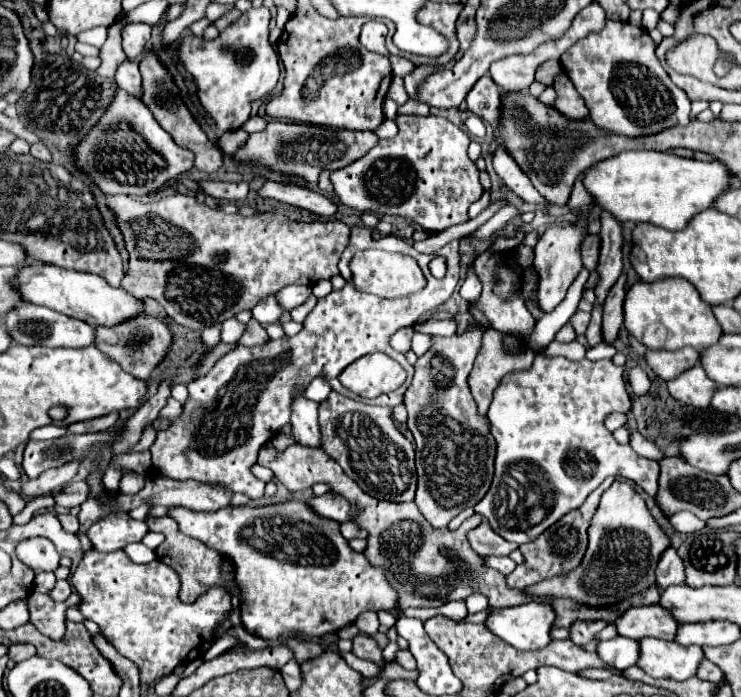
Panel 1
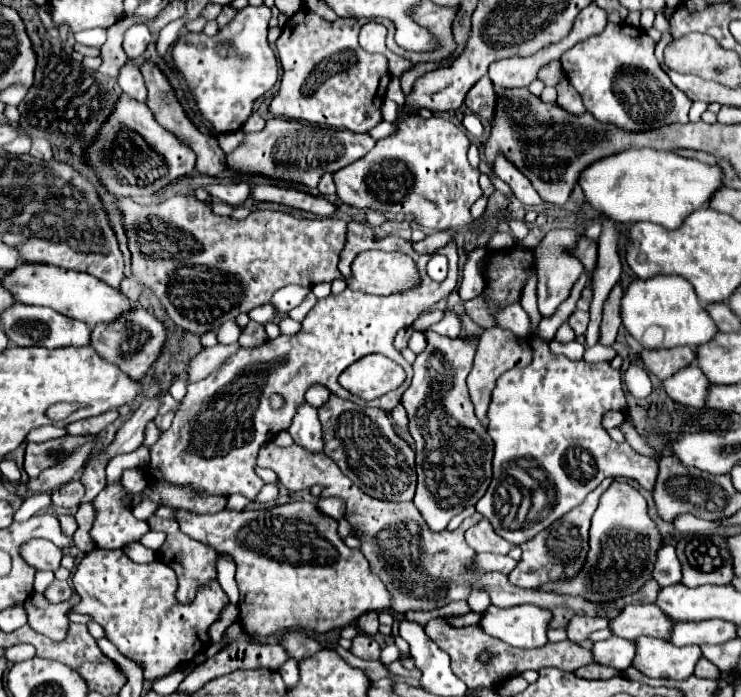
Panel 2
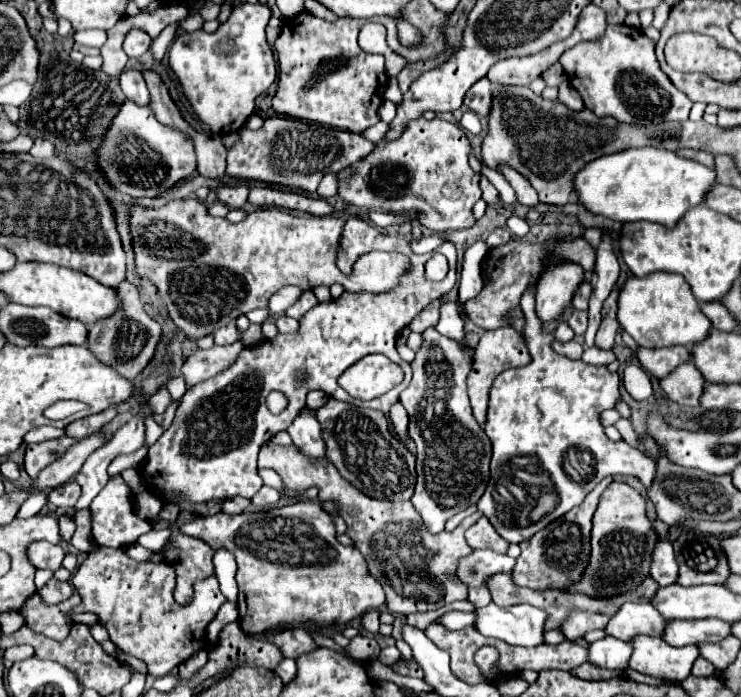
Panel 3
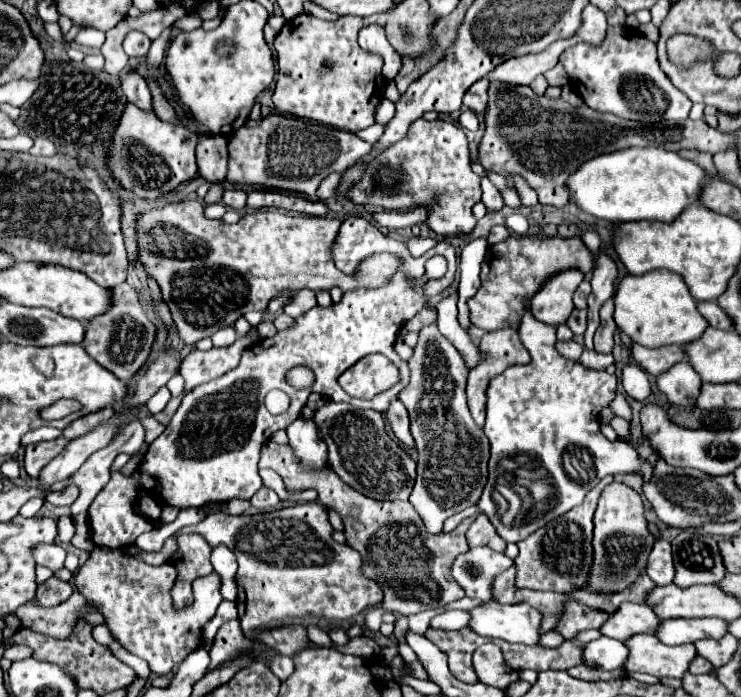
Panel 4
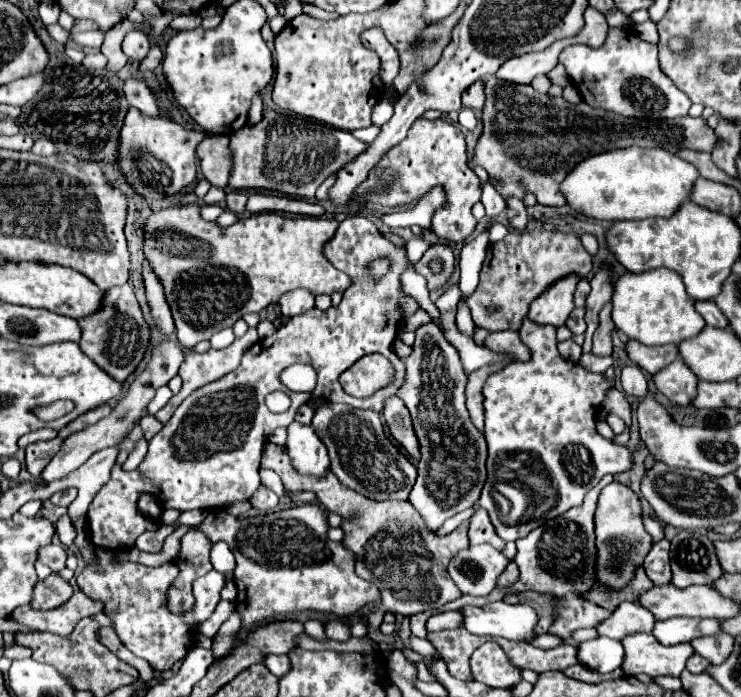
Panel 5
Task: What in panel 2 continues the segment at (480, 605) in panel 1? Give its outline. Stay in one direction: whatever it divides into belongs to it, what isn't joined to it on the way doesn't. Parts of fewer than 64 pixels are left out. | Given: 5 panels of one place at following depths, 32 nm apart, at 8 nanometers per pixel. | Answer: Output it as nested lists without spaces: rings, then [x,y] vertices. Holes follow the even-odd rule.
[[[474,590],[466,602],[470,606],[470,612],[482,612],[488,608],[488,598],[486,598],[486,592],[482,590]]]

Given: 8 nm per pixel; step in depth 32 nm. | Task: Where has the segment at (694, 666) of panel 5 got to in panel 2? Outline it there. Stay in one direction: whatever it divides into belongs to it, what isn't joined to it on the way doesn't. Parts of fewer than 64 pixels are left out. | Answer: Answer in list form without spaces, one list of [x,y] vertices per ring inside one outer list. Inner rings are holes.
[[[702,658],[700,662],[698,662],[698,668],[696,668],[696,672],[694,672],[698,678],[708,678],[708,680],[720,680],[722,678],[722,672],[712,664],[712,662],[708,662],[706,658]]]

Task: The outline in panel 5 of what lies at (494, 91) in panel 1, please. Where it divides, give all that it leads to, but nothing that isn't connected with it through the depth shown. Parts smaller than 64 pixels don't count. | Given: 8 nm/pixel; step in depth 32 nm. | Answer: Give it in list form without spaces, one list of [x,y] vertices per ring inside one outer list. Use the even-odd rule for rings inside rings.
[[[478,80],[476,84],[472,84],[464,94],[462,94],[462,104],[466,108],[472,108],[472,110],[482,110],[484,108],[484,82]]]

